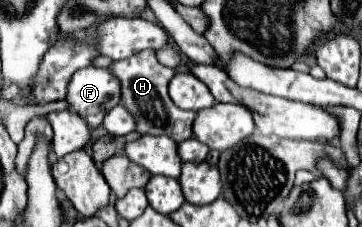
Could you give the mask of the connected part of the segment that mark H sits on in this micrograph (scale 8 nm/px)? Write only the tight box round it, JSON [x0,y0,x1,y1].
[109,50,195,142]

